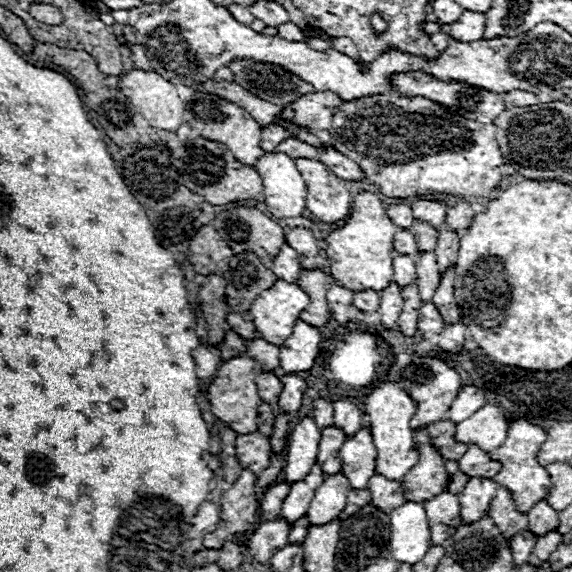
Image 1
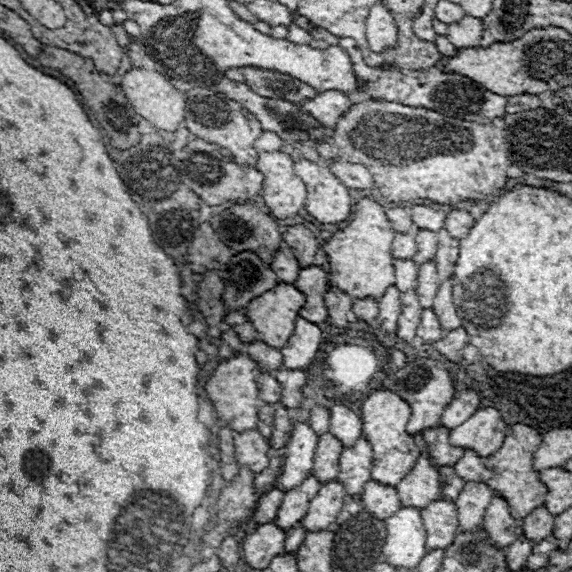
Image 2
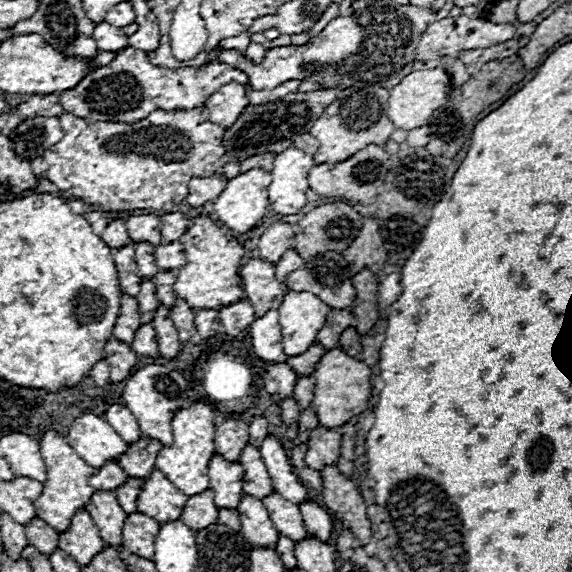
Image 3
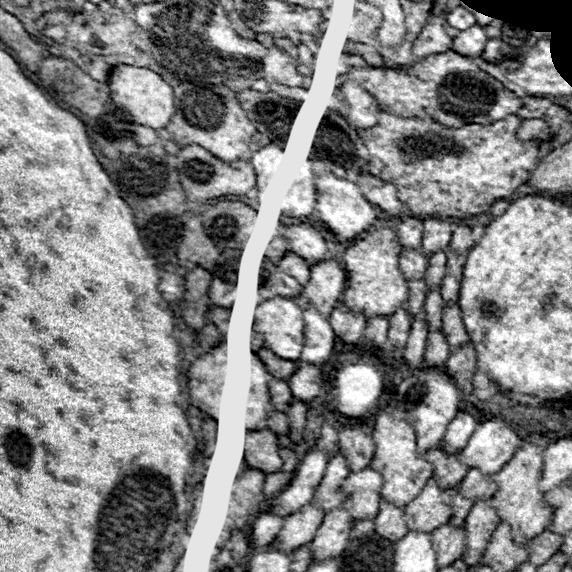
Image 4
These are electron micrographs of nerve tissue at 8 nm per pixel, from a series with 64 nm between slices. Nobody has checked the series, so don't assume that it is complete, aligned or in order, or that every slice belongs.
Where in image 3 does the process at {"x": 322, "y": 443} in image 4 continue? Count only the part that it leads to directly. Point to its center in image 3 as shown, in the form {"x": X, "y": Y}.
{"x": 258, "y": 428}

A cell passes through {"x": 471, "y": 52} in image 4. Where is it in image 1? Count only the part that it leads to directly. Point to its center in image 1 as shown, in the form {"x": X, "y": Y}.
{"x": 470, "y": 27}

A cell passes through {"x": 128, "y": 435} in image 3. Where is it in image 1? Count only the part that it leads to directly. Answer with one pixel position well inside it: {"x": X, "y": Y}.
{"x": 471, "y": 398}

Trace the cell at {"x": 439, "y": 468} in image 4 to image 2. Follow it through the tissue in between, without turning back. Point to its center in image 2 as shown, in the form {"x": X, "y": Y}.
{"x": 438, "y": 440}

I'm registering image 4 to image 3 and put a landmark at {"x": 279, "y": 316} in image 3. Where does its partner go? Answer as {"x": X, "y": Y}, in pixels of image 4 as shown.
{"x": 304, "y": 319}

